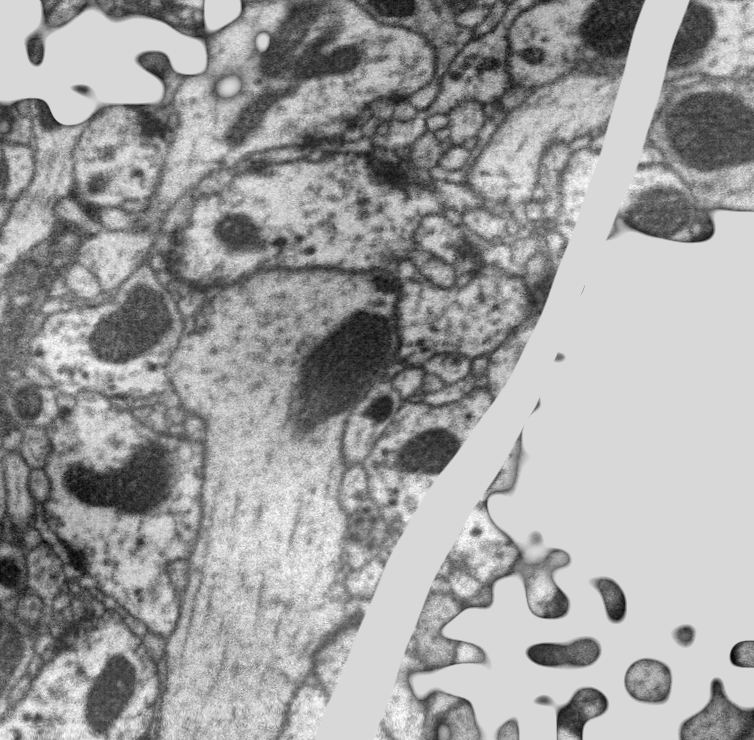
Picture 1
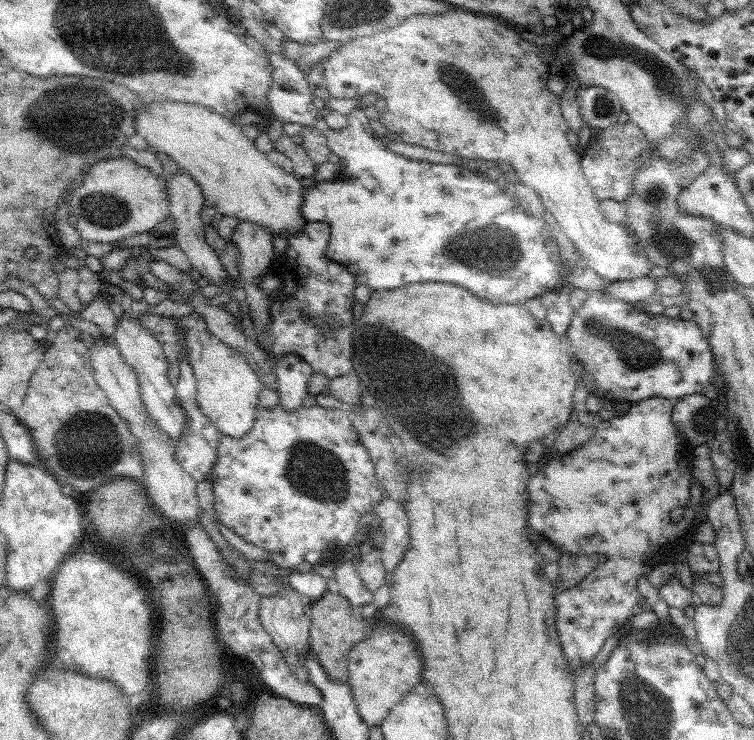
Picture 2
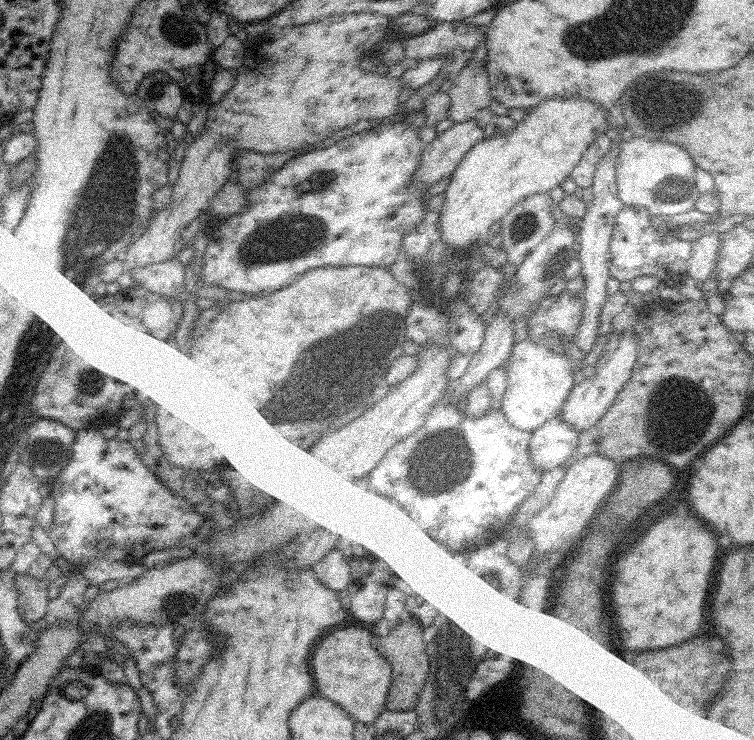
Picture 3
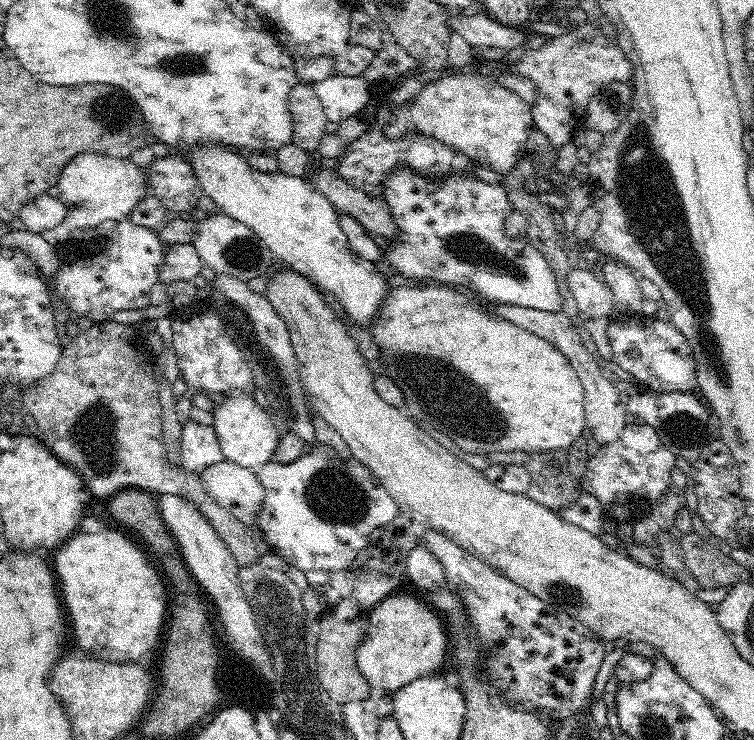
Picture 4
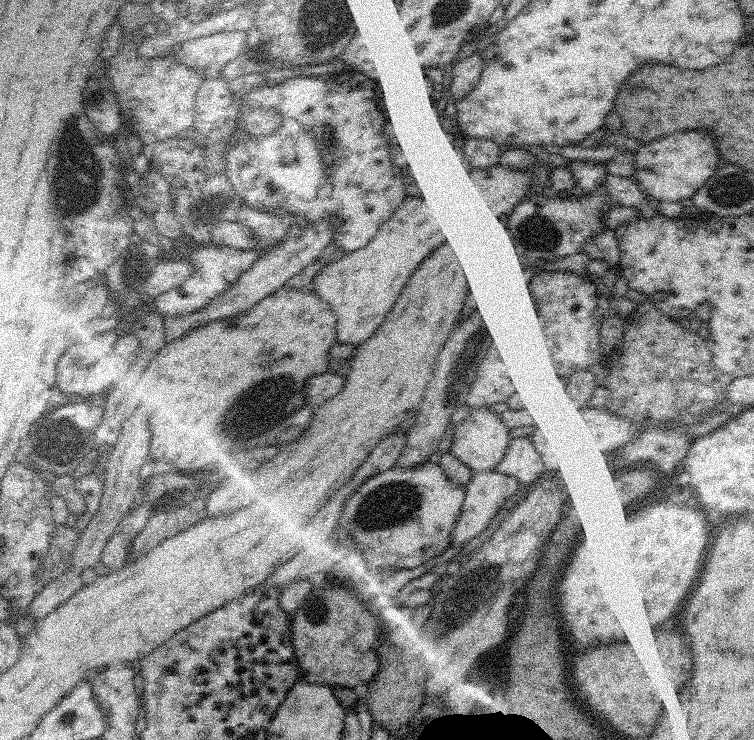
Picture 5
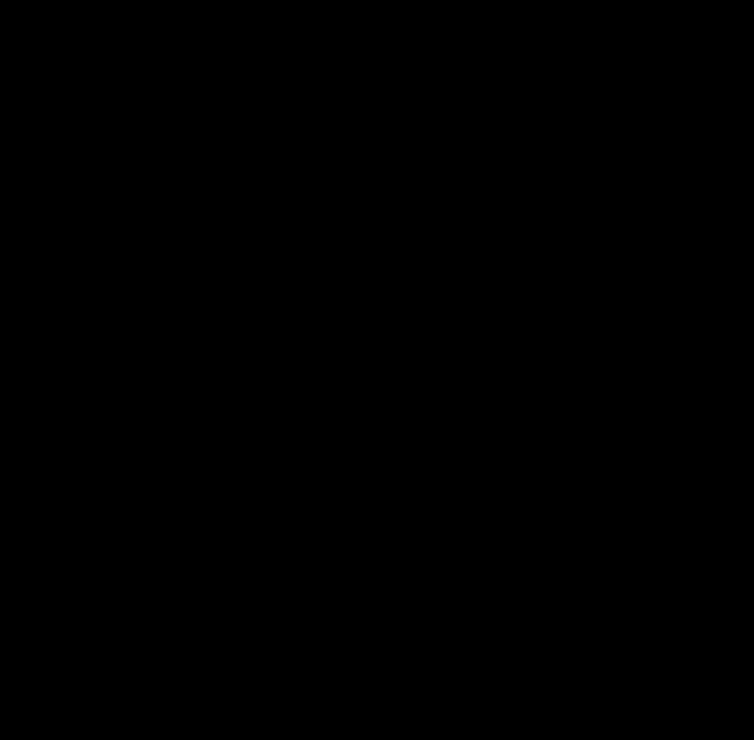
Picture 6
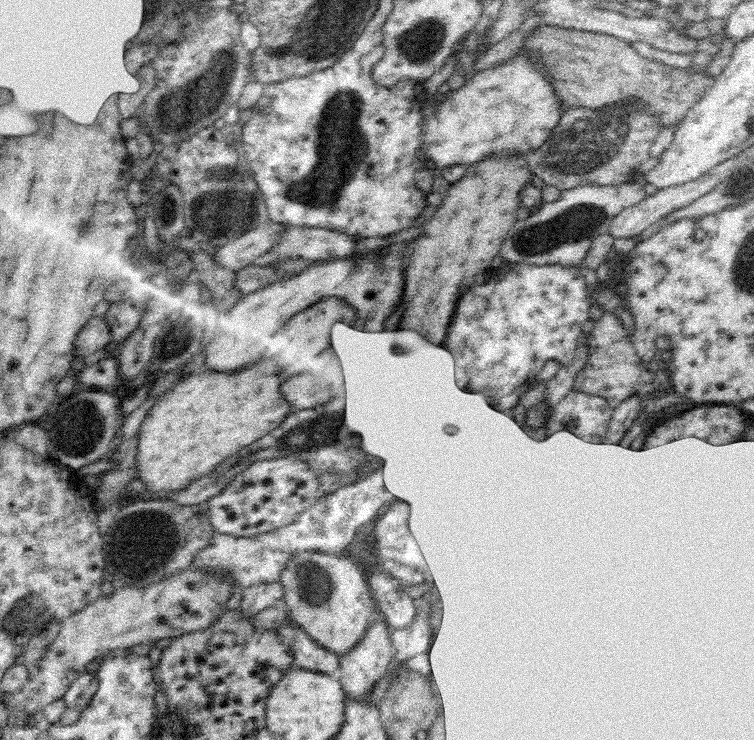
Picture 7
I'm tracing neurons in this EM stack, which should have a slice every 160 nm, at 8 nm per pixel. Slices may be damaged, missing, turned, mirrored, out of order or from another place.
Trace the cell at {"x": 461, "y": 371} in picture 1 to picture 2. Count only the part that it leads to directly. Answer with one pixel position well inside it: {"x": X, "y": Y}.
{"x": 292, "y": 373}

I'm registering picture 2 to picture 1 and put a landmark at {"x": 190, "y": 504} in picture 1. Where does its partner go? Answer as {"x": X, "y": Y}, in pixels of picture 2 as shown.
{"x": 548, "y": 511}

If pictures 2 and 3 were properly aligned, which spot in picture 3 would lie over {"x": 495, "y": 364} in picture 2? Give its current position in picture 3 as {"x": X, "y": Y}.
{"x": 271, "y": 345}

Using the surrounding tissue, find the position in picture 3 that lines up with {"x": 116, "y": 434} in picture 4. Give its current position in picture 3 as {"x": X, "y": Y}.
{"x": 655, "y": 407}

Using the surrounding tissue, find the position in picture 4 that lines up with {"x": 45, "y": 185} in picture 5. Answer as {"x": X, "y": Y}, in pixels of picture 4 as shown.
{"x": 671, "y": 181}

